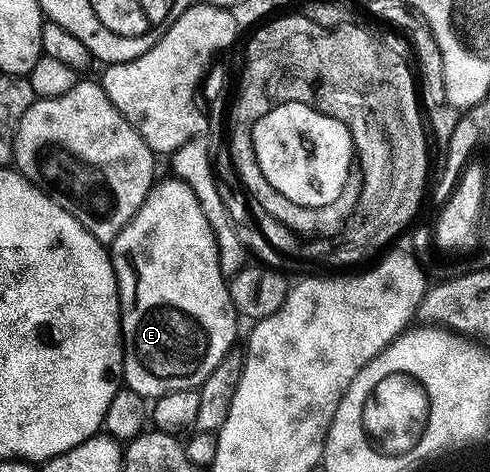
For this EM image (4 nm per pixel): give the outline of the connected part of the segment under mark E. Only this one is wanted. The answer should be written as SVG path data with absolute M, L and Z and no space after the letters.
M172 177L159 178L150 188L140 209L128 221L128 225L124 225L124 229L114 238L114 242L109 244L108 250L116 273L118 300L122 310L122 377L125 386L134 390L146 401L159 399L168 393L176 393L180 389L201 388L203 381L216 369L216 365L220 365L220 361L224 361L227 355L231 354L233 347L230 346L233 345L234 338L238 335L240 316L230 296L227 276L223 275L220 269L218 246L214 240L214 234L200 209L200 203L196 201L196 195L182 180Z

